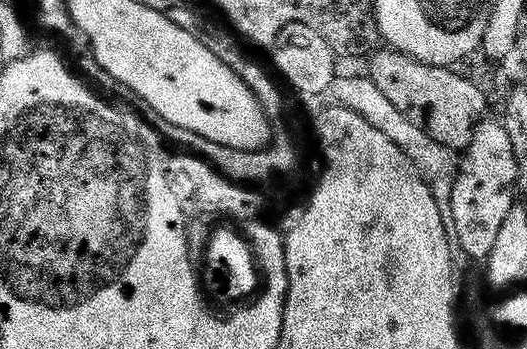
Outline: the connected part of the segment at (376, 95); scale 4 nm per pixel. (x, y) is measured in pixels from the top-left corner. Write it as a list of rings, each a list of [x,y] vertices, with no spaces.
[[[358,77],[353,80],[336,79],[329,90],[330,97],[340,107],[349,109],[353,113],[360,115],[373,129],[381,129],[393,145],[397,145],[409,156],[415,168],[420,171],[423,178],[431,184],[431,192],[437,201],[437,209],[445,217],[451,213],[451,194],[455,184],[455,175],[451,171],[452,156],[444,149],[440,143],[434,143],[424,131],[417,125],[410,123],[404,116],[386,99],[385,93],[377,89],[377,85],[369,77]]]

